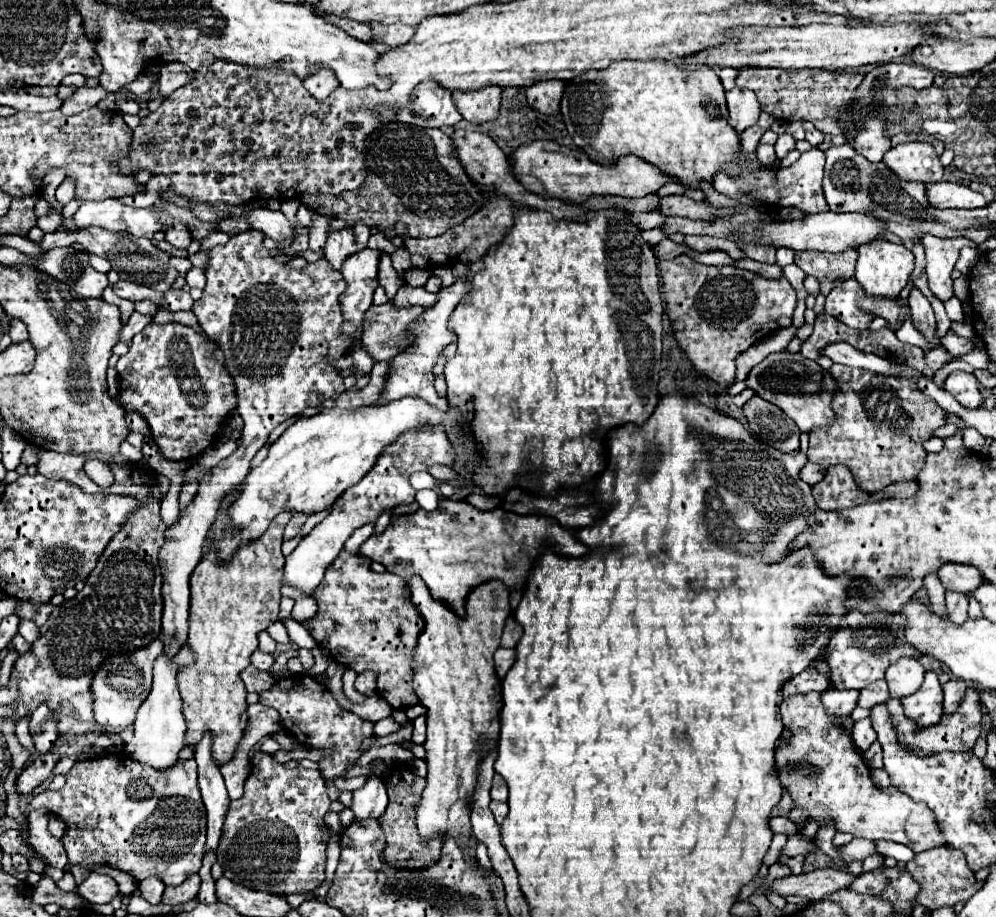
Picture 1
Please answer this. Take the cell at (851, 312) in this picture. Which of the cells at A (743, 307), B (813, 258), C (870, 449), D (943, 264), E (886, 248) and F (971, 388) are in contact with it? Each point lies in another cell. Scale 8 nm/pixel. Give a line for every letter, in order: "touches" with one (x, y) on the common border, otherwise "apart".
A: apart
B: touches (839, 284)
C: apart
D: apart
E: touches (860, 286)
F: apart

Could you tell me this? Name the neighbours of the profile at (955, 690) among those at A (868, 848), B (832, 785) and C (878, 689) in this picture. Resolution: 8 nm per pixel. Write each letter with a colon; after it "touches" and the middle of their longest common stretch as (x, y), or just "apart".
A: apart
B: apart
C: apart

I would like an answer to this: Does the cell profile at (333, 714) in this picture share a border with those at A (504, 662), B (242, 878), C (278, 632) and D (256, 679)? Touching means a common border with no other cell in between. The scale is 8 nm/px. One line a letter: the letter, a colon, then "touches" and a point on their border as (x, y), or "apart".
A: apart
B: touches (321, 775)
C: apart
D: touches (269, 688)

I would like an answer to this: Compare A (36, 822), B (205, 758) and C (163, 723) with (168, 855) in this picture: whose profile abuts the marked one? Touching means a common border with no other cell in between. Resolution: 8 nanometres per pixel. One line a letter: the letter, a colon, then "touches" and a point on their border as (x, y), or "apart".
A: touches (65, 851)
B: touches (203, 804)
C: touches (147, 763)

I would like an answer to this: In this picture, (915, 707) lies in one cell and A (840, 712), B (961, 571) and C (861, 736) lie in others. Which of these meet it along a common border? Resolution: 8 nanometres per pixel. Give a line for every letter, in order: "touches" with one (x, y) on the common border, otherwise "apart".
A: apart
B: apart
C: apart

